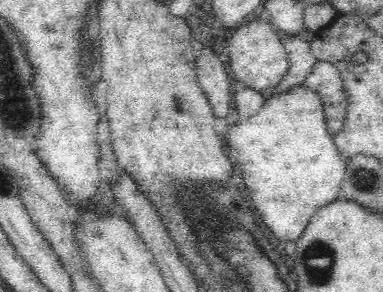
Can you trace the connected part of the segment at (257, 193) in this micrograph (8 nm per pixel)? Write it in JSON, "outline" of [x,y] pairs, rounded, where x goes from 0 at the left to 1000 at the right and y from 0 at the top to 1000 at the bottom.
{"outline":[[[773,291],[721,318],[695,336],[658,404],[624,408],[598,435],[585,469],[606,514],[608,548],[627,562],[624,589],[637,603],[637,630],[668,719],[721,815],[773,829],[822,719],[885,678],[906,548],[877,510],[869,466],[856,452],[836,322],[825,312],[794,291]]]}

